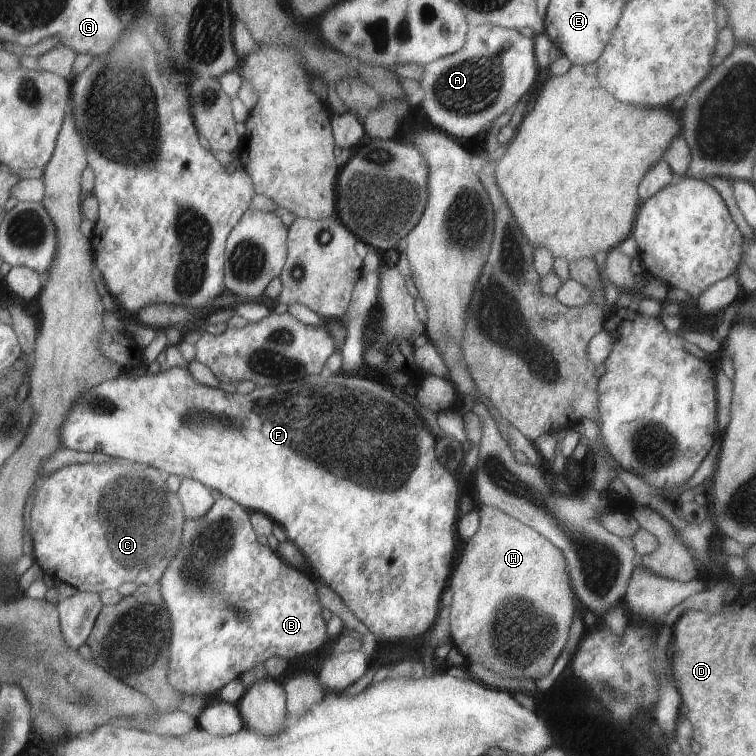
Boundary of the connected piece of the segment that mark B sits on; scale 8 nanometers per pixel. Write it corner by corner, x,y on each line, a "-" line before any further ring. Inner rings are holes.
220,497
214,501
212,508
206,512
206,516
202,518
186,518
184,528
182,528
182,548
178,550
178,554
174,556
174,560
170,562
170,566
166,566
162,578
160,578
160,592
164,598
164,604
170,608
170,622
174,628
172,634
172,644
170,644
170,654
168,654
168,684
172,688
176,688
182,694
190,694
190,696
209,696
218,694
232,680
249,676
250,673
258,666
264,664
268,658
294,658
294,656
302,656
316,652
322,644
330,640
332,637
326,632
326,622
322,619
322,604
318,600
316,592
316,584
306,574
302,574
300,570
292,568
275,550
269,545
262,545
258,541
258,535
252,528
250,522
250,512
247,508
236,504
234,500
228,497

